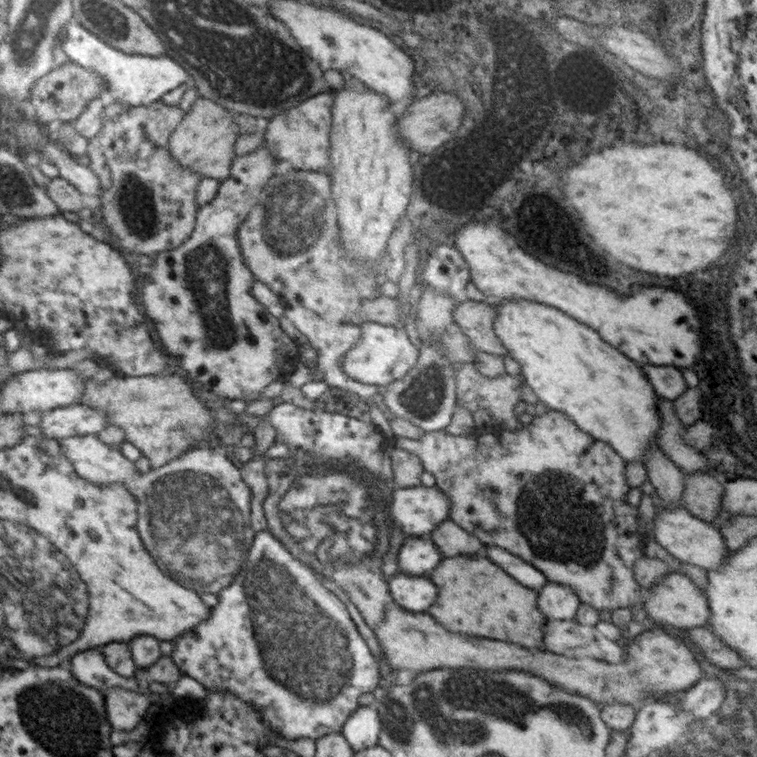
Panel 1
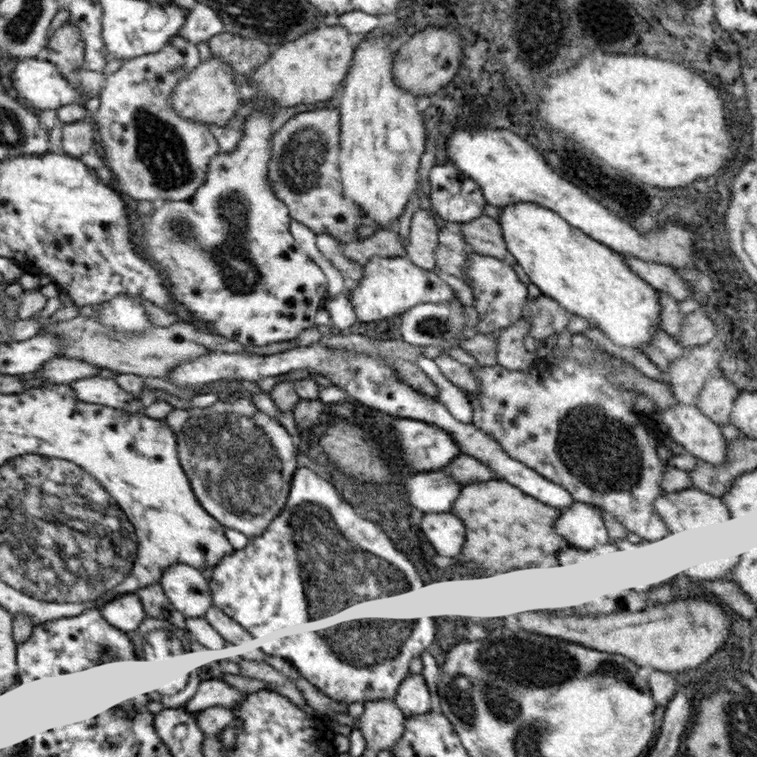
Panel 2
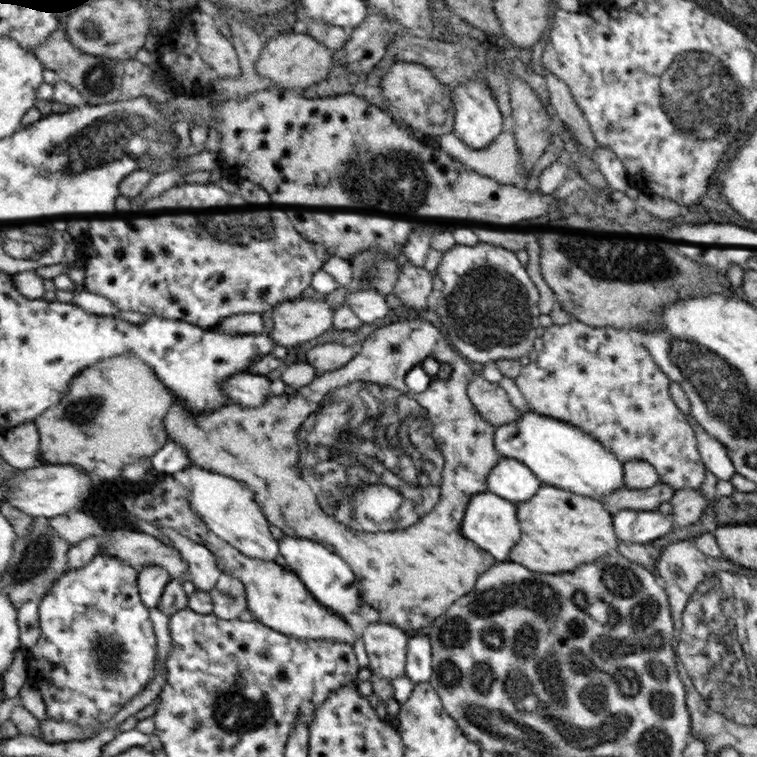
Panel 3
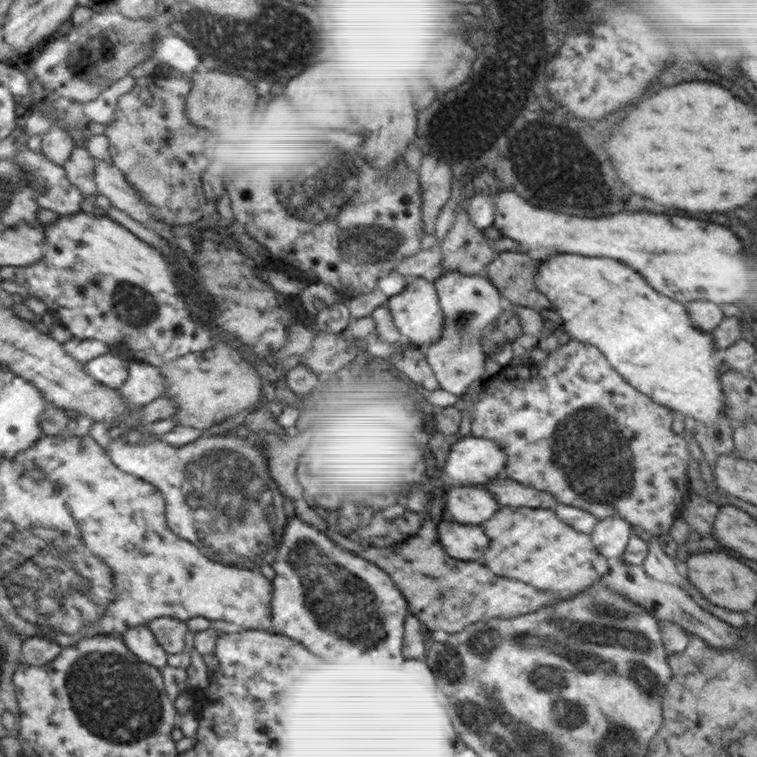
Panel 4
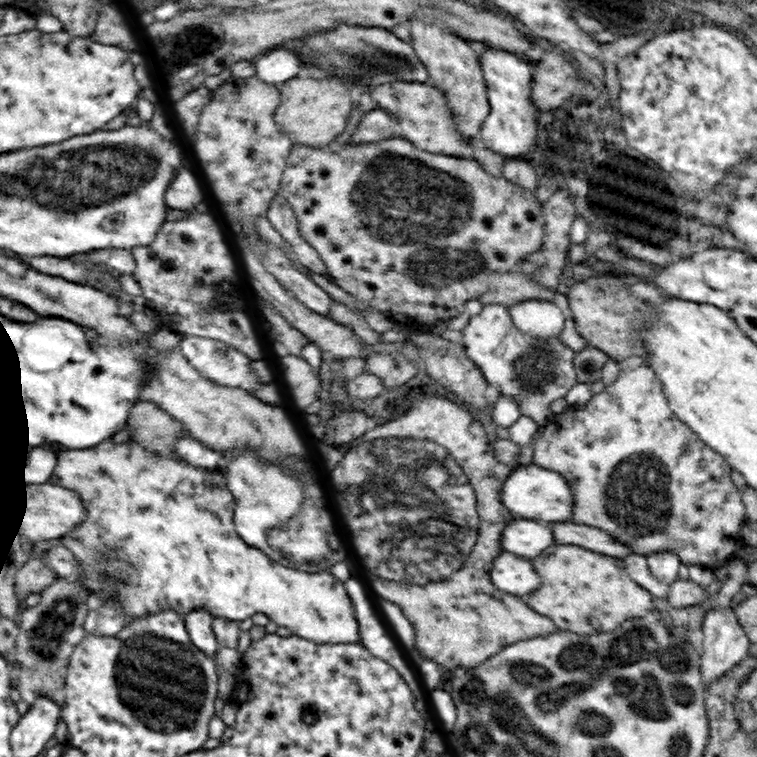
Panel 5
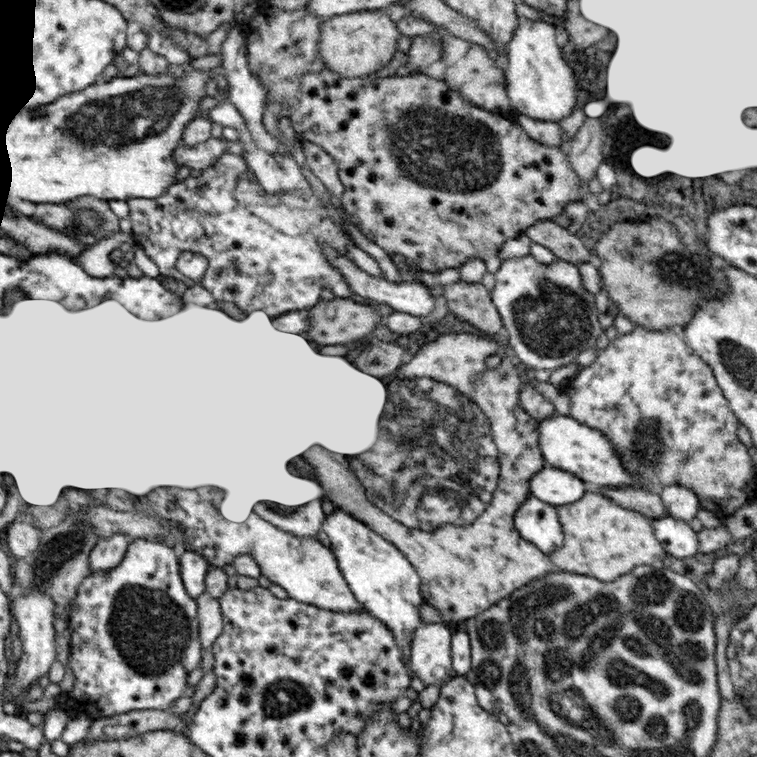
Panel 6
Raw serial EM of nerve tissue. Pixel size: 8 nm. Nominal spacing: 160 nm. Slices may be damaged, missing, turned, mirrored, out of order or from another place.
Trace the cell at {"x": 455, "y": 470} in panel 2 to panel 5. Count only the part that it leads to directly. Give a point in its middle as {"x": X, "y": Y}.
{"x": 570, "y": 533}

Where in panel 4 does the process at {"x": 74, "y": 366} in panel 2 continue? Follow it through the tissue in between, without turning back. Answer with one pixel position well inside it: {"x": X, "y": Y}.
{"x": 146, "y": 384}

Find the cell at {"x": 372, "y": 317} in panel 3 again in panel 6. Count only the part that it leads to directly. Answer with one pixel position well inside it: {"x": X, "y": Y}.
{"x": 413, "y": 299}

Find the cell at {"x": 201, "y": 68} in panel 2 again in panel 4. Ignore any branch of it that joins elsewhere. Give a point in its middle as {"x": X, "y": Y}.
{"x": 222, "y": 103}

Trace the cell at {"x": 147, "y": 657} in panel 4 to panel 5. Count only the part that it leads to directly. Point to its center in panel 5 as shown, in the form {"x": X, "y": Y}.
{"x": 200, "y": 624}

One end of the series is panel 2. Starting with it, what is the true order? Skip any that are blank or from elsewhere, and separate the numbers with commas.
2, 1, 4, 5, 6, 3

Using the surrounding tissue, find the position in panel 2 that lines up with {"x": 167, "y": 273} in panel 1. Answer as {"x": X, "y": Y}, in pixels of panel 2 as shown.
{"x": 193, "y": 216}

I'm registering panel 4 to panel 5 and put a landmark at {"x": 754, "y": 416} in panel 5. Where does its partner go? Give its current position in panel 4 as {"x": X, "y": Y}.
{"x": 694, "y": 365}

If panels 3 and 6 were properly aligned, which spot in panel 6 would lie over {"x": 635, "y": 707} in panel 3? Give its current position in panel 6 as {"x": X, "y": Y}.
{"x": 672, "y": 715}

